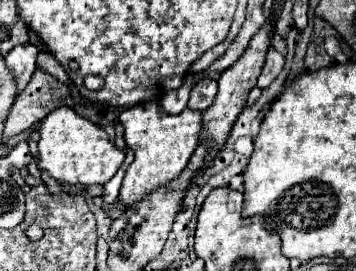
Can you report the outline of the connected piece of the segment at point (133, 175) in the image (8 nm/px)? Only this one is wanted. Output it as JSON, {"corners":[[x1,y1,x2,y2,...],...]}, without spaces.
{"corners":[[148,101,122,111,120,123,126,127,124,141,134,151,134,161,126,169,118,201,124,205,132,205,152,193,156,187,168,185,172,179,176,179,176,175,180,175,196,145,200,143,202,113,186,107,180,115,170,115,162,111,158,101]]}

